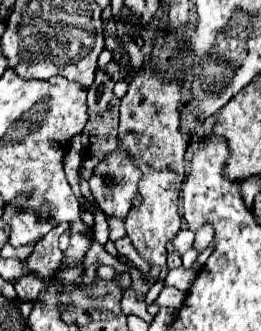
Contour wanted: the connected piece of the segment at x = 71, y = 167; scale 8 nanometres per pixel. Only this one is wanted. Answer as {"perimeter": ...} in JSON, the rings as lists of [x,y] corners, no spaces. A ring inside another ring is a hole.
{"perimeter":[[[68,148],[65,151],[63,163],[67,180],[79,202],[82,200],[82,194],[80,191],[80,177],[78,174],[78,170],[82,161],[81,155],[82,154],[80,152],[76,152],[72,148]]]}

